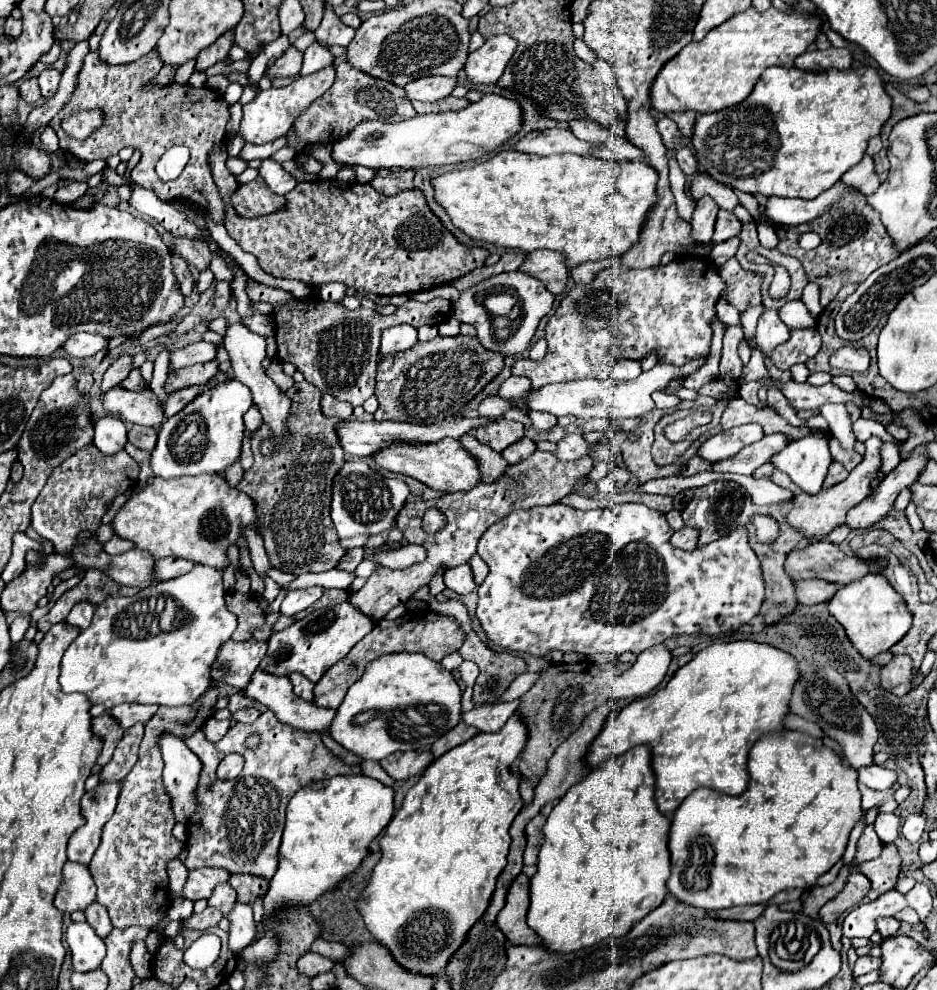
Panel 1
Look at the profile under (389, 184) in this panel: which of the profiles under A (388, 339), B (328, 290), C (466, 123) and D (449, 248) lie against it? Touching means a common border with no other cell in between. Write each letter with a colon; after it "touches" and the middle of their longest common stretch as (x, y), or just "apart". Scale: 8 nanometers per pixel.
A: apart
B: apart
C: touches (397, 169)
D: touches (388, 195)

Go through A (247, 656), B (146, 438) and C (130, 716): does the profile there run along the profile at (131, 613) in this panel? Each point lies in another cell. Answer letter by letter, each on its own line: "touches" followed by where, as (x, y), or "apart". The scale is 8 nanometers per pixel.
A: touches (216, 658)
B: apart
C: touches (136, 702)

